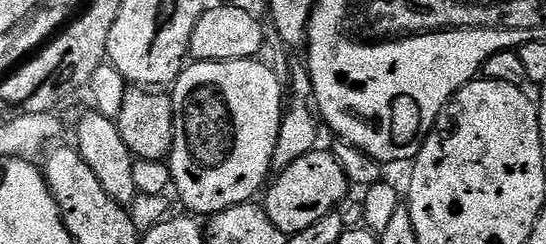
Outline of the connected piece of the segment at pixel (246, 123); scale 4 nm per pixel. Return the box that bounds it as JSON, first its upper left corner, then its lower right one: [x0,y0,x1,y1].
[169,58,285,216]

